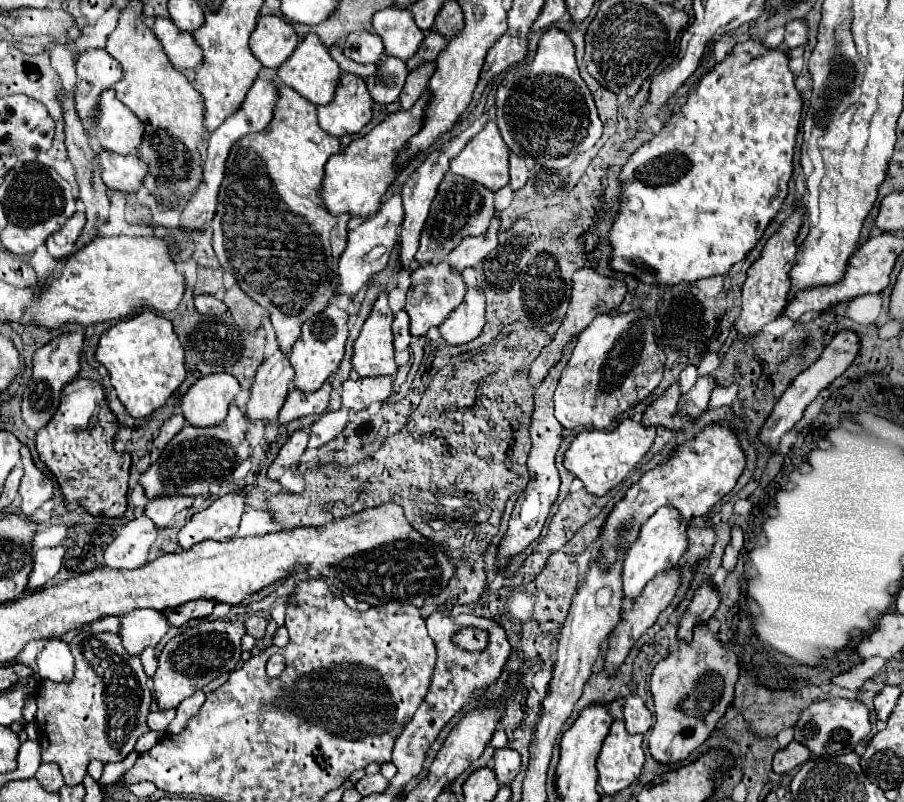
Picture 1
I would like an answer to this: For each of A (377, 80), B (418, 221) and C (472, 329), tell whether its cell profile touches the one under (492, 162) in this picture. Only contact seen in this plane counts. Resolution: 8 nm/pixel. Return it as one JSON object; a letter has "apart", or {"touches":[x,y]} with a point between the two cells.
{"A":"apart","B":{"touches":[461,150]},"C":"apart"}

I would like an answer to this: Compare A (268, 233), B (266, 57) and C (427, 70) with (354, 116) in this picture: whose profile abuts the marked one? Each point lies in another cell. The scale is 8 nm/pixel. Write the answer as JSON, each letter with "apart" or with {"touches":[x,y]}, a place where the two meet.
{"A":{"touches":[322,127]},"B":"apart","C":"apart"}

